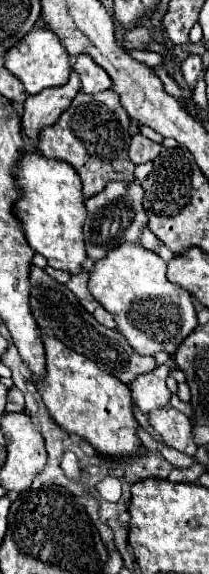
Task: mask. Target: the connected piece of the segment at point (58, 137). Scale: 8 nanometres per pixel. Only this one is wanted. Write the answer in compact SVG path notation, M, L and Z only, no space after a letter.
M113 88L97 94L79 92L73 98L71 106L61 114L61 118L53 126L43 128L39 138L39 148L47 158L69 162L81 176L83 196L91 198L99 194L113 180L123 180L123 182L135 180L133 176L135 164L127 156L131 142L131 134L127 128L129 128L129 114L123 110L119 94L115 94Z

